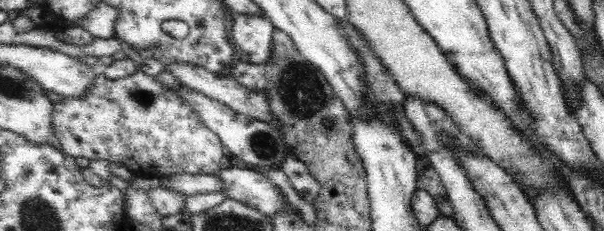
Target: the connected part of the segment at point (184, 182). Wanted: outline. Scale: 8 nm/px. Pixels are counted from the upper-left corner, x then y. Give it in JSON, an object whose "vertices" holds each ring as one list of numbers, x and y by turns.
{"vertices":[[174,174,162,176,162,187,180,192,183,195,222,193,222,179,213,174]]}

